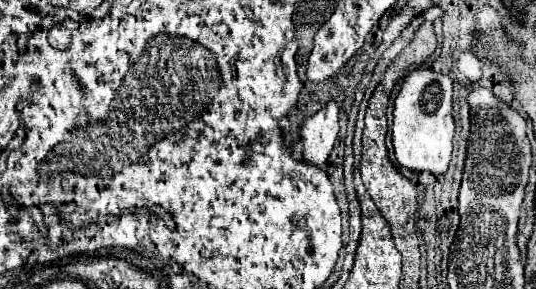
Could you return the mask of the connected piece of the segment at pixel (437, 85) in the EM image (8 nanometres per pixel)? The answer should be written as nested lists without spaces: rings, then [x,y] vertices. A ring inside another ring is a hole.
[[[431,67],[413,69],[401,83],[393,101],[391,141],[395,159],[401,167],[413,171],[431,171],[433,175],[445,173],[453,151],[453,79]]]

